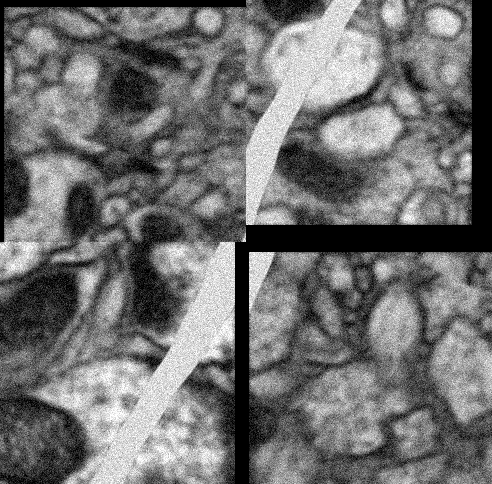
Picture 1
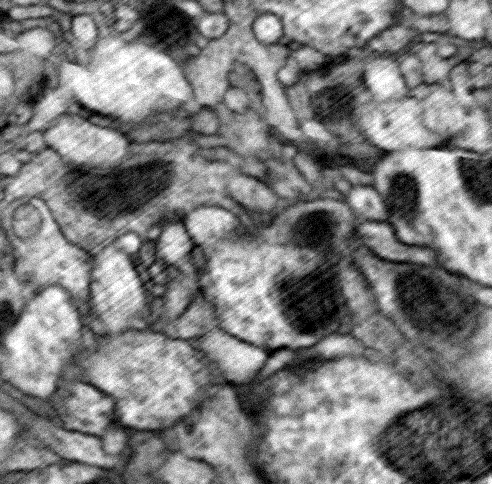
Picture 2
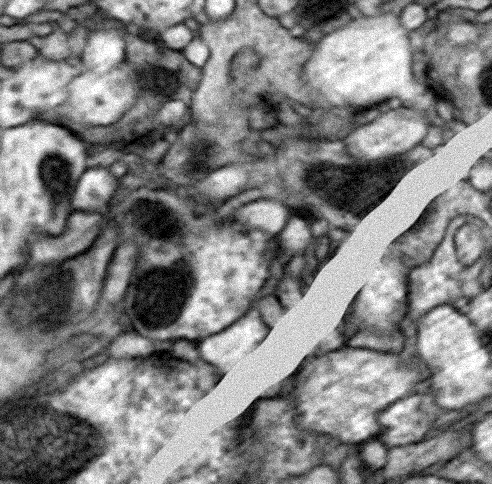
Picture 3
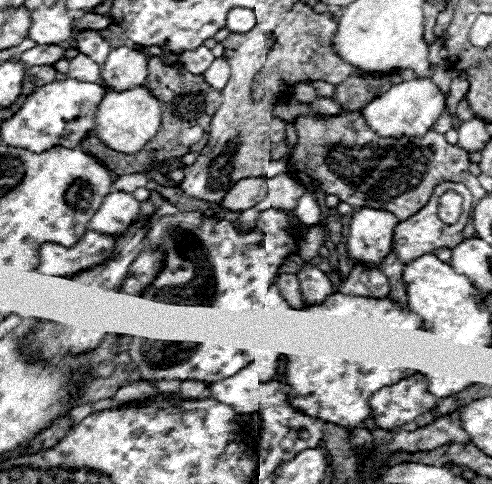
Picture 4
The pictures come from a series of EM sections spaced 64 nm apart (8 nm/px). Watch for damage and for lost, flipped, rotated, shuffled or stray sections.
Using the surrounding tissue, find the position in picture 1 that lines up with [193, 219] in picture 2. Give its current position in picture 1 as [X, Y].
[290, 216]

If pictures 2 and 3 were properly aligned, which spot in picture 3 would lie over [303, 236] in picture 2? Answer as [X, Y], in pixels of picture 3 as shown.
[161, 226]

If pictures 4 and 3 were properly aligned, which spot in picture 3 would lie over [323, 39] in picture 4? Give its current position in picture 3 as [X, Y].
[304, 65]

